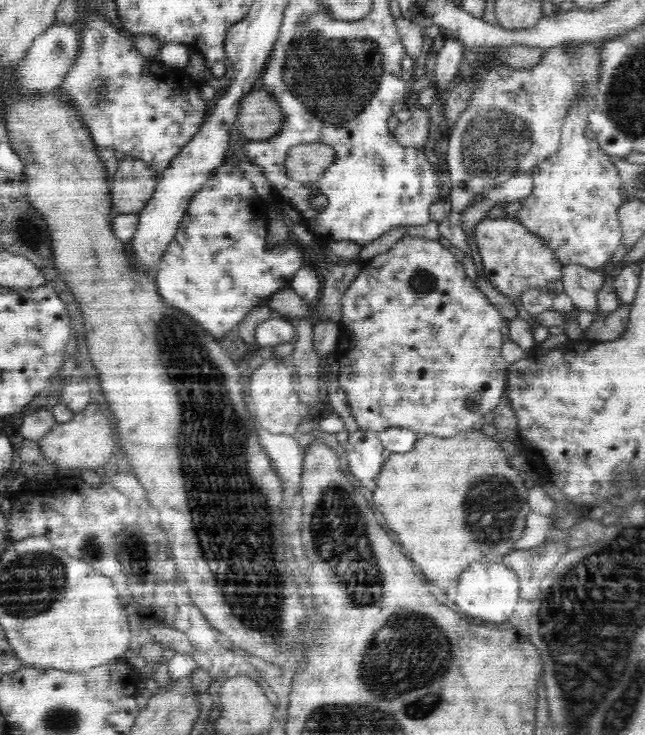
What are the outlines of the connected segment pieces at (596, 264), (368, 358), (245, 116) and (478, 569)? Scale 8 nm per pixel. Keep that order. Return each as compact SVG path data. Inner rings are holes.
M584 97L572 101L562 124L560 146L552 157L532 168L530 174L534 179L534 190L530 196L520 200L523 207L514 218L532 234L538 235L546 246L554 251L554 255L563 266L578 264L588 269L601 270L620 246L622 233L617 212L627 198L620 190L622 179L609 155L599 147L596 139L586 139L586 128L589 126L587 101Z
M406 235L401 238L390 250L374 258L363 262L363 270L358 278L348 286L344 298L342 298L342 320L339 325L340 335L337 349L332 354L330 361L334 364L338 372L338 381L340 388L344 390L348 399L348 406L351 408L351 414L354 416L358 428L378 432L389 429L392 426L400 426L422 435L434 435L440 438L448 438L455 434L472 430L474 424L483 421L483 416L493 410L500 402L502 393L506 386L506 368L508 363L502 356L502 344L506 341L506 320L489 302L488 299L474 286L472 281L466 276L462 262L454 257L454 254L448 249L442 247L438 241L428 240L427 238L411 237ZM477 396L479 403L475 409L468 405L468 398Z
M258 86L242 98L234 126L249 142L263 141L283 129L284 116L274 97Z
M502 560L476 561L469 564L468 568L460 574L456 606L460 608L460 612L472 618L480 618L488 622L504 622L512 616L513 606L519 600L519 594L518 575L514 569L503 563Z

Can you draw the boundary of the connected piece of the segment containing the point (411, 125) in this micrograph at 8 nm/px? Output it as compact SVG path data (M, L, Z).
M422 106L414 109L410 120L400 124L394 132L396 142L407 150L419 150L428 140L430 122L428 109Z

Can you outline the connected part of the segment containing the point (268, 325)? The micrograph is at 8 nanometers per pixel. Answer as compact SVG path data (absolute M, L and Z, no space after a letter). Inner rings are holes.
M284 317L268 318L256 328L256 345L266 351L284 342L296 340L294 321Z

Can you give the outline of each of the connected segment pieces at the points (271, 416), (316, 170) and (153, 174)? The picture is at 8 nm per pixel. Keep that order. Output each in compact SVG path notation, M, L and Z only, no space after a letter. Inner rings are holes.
M266 358L263 364L251 371L250 400L255 404L257 426L272 434L294 434L301 420L307 416L296 389L296 374L290 373L282 362L284 358Z
M318 142L298 144L290 147L284 164L287 177L300 182L320 180L334 164L334 149Z
M150 168L134 178L112 180L112 206L116 214L134 214L146 206L154 194L158 173Z

